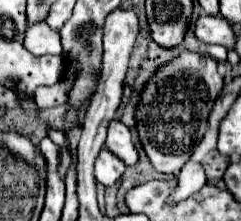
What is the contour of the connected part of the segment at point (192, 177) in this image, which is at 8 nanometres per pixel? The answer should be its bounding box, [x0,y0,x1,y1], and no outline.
[170,161,206,201]

